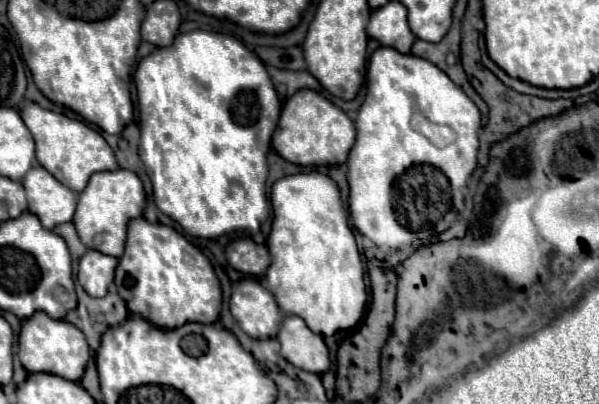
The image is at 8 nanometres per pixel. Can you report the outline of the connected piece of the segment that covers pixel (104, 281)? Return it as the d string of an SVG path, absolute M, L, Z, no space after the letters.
M86 251L78 267L78 283L90 297L104 297L108 285L114 281L118 259L98 251Z

